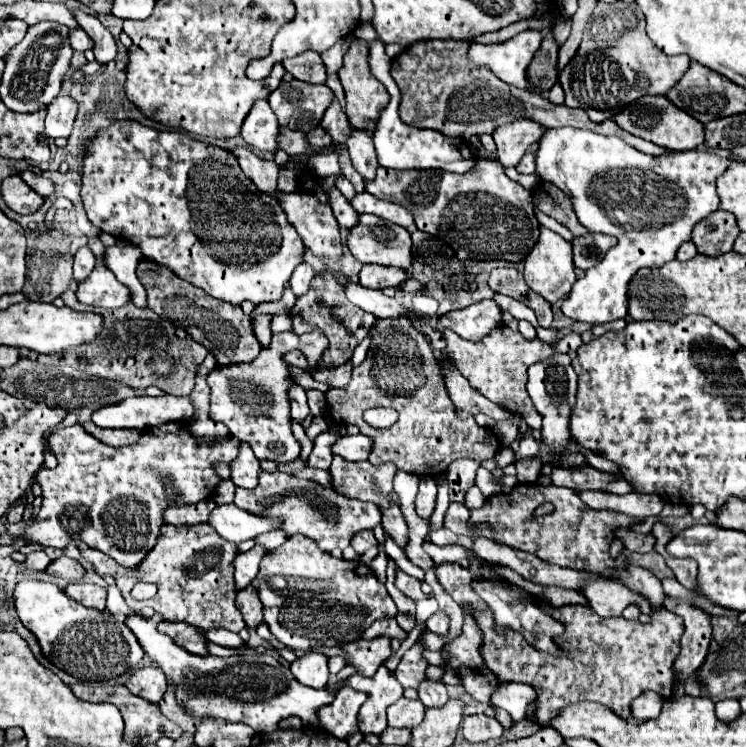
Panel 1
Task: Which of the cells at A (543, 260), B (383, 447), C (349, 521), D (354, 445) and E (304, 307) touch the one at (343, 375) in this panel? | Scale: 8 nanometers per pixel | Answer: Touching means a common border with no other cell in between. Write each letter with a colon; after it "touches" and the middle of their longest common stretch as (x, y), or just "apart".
A: apart
B: touches (347, 383)
C: apart
D: apart
E: touches (338, 365)

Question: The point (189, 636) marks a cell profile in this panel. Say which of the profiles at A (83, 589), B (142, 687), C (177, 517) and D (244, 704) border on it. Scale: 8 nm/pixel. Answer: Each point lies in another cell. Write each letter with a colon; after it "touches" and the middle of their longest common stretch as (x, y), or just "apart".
A: apart
B: apart
C: apart
D: touches (177, 643)

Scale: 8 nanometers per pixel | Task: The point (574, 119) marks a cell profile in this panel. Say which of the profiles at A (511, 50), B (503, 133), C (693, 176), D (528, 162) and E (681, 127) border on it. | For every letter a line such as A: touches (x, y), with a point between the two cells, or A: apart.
A: touches (495, 75)
B: touches (521, 119)
C: touches (614, 137)
D: apart
E: touches (640, 136)

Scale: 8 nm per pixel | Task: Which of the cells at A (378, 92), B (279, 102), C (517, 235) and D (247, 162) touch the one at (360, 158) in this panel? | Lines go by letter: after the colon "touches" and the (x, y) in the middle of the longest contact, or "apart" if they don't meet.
A: touches (362, 131)
B: apart
C: touches (375, 175)
D: apart

